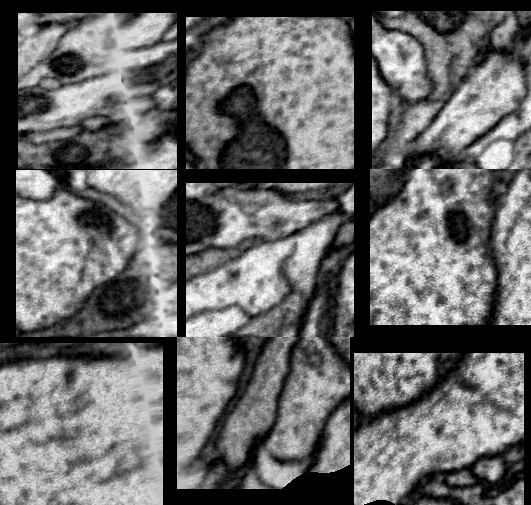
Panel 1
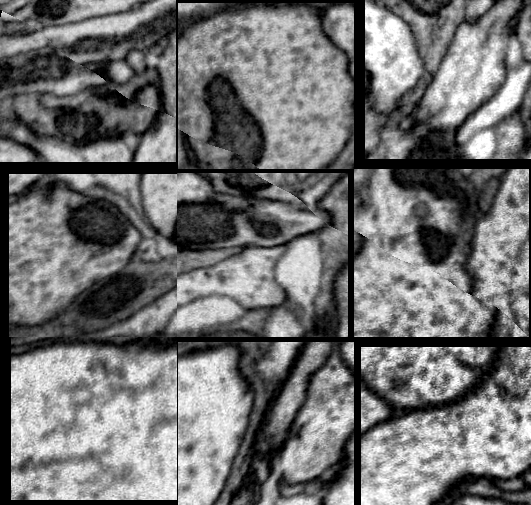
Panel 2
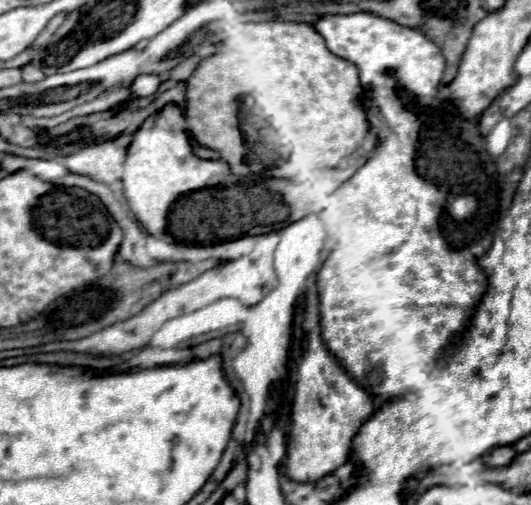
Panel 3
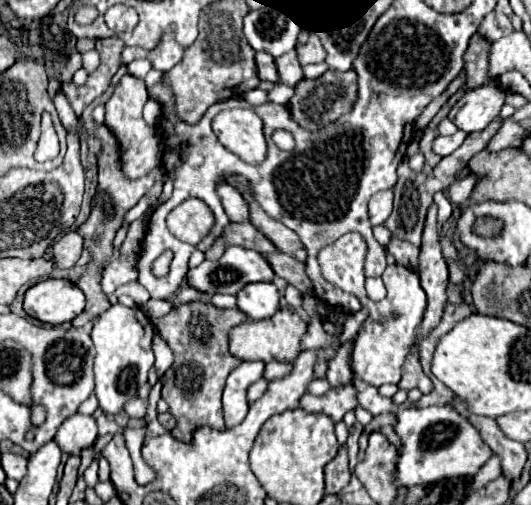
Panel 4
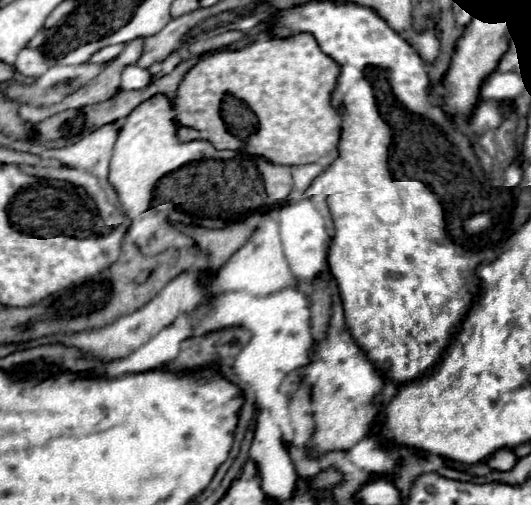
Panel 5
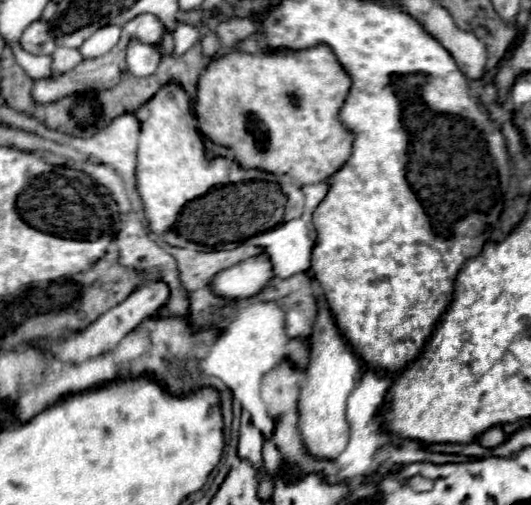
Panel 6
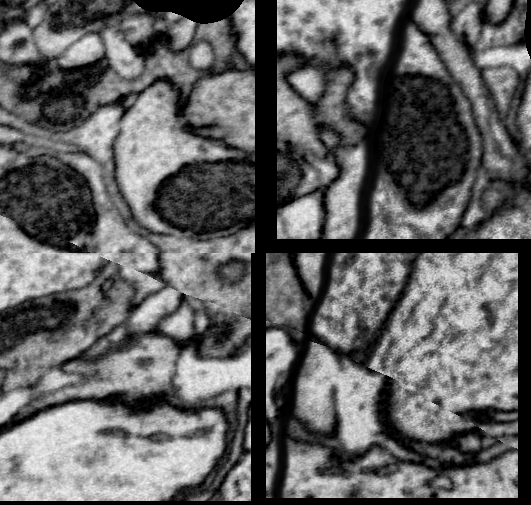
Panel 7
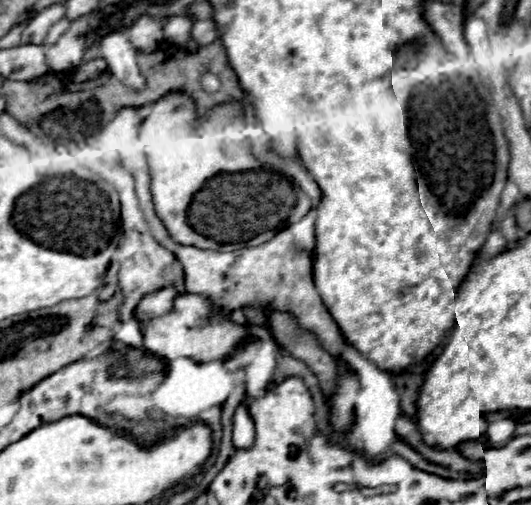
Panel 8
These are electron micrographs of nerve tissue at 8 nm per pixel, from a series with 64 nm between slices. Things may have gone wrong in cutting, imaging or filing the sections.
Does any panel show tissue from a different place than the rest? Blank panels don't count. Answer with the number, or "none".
4

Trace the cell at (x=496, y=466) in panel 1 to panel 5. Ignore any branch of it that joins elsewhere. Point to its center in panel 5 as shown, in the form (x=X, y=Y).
(x=504, y=460)

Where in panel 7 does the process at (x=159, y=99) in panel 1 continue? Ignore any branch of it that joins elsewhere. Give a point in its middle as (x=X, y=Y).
(x=128, y=63)

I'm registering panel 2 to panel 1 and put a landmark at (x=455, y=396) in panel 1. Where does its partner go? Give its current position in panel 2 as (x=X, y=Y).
(x=500, y=405)

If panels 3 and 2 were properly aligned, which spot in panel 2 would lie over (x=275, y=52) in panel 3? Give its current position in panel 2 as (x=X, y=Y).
(x=264, y=45)

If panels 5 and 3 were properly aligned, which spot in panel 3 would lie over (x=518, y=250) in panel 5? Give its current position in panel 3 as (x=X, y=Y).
(x=510, y=238)

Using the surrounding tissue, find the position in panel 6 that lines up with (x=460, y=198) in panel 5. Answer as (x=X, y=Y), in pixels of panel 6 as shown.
(x=449, y=199)

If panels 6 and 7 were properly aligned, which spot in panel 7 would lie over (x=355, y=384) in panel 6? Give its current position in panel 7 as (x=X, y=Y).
(x=343, y=382)

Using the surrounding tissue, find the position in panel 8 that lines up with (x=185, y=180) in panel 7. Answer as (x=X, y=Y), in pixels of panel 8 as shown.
(x=210, y=194)

